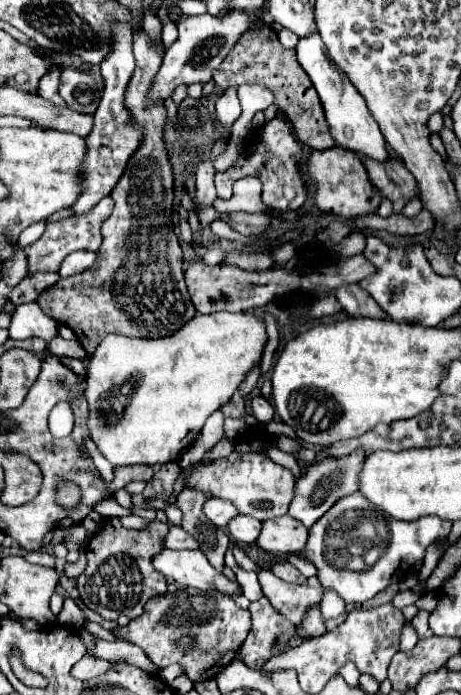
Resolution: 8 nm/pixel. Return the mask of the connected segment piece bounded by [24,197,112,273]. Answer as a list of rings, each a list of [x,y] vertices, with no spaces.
[[[104,197],[90,213],[86,215],[80,215],[80,217],[68,217],[68,219],[62,219],[62,221],[54,221],[54,223],[48,223],[46,225],[46,231],[44,235],[34,241],[32,245],[28,245],[24,251],[26,251],[26,257],[28,257],[28,267],[30,267],[30,273],[38,273],[38,271],[58,271],[62,261],[66,259],[66,255],[70,255],[72,251],[78,251],[78,249],[86,249],[86,251],[96,251],[102,243],[102,235],[100,235],[100,227],[102,223],[110,217],[112,213],[112,199],[110,197]]]

